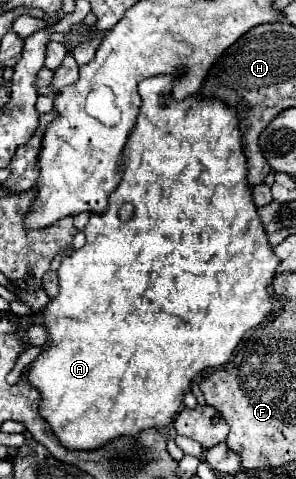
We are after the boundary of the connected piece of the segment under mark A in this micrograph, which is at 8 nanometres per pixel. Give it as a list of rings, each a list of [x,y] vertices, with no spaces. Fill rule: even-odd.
[[[172,75],[150,77],[138,85],[142,107],[136,119],[136,125],[128,137],[128,143],[122,153],[122,179],[116,191],[108,197],[108,209],[100,215],[92,213],[90,221],[84,229],[86,245],[62,259],[58,269],[58,285],[60,291],[44,309],[44,325],[48,329],[48,341],[42,345],[36,361],[28,365],[28,383],[40,391],[40,415],[46,419],[60,445],[70,451],[92,451],[100,449],[116,437],[122,435],[140,435],[144,429],[162,429],[170,425],[176,413],[182,411],[182,399],[190,389],[190,381],[208,367],[224,365],[246,331],[254,329],[262,323],[262,319],[272,311],[272,301],[268,295],[268,285],[276,277],[276,267],[280,265],[276,255],[272,253],[272,245],[264,235],[260,217],[256,213],[256,205],[252,201],[252,187],[246,183],[246,157],[242,151],[240,131],[236,127],[236,111],[228,111],[222,103],[208,103],[206,99],[188,97],[184,101],[170,101],[166,107],[160,105],[162,91],[168,91],[176,81]],[[124,203],[134,205],[134,215],[128,221],[120,221],[118,209]]]

